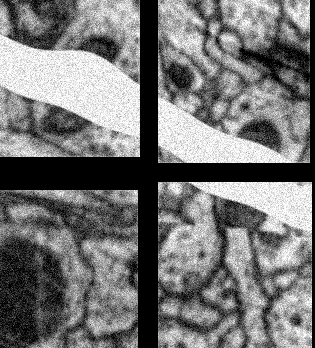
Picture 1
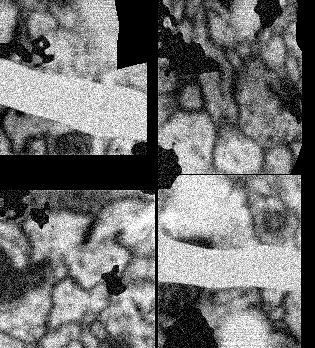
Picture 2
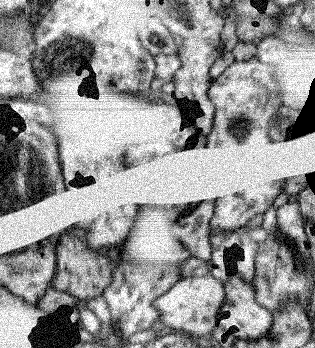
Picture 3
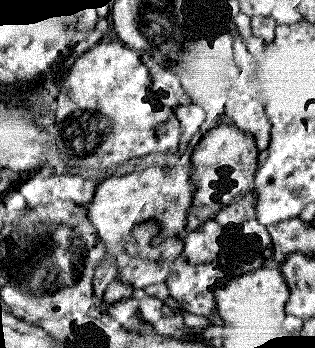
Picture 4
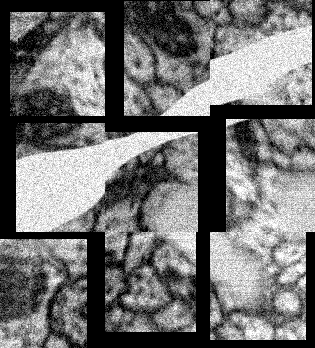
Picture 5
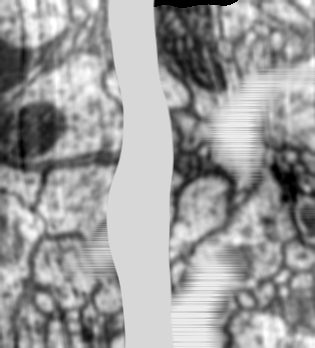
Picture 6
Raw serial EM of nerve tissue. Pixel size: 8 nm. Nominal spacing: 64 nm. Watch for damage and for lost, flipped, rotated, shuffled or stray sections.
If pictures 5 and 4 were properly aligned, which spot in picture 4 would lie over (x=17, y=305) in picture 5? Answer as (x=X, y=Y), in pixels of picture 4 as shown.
(x=56, y=278)

